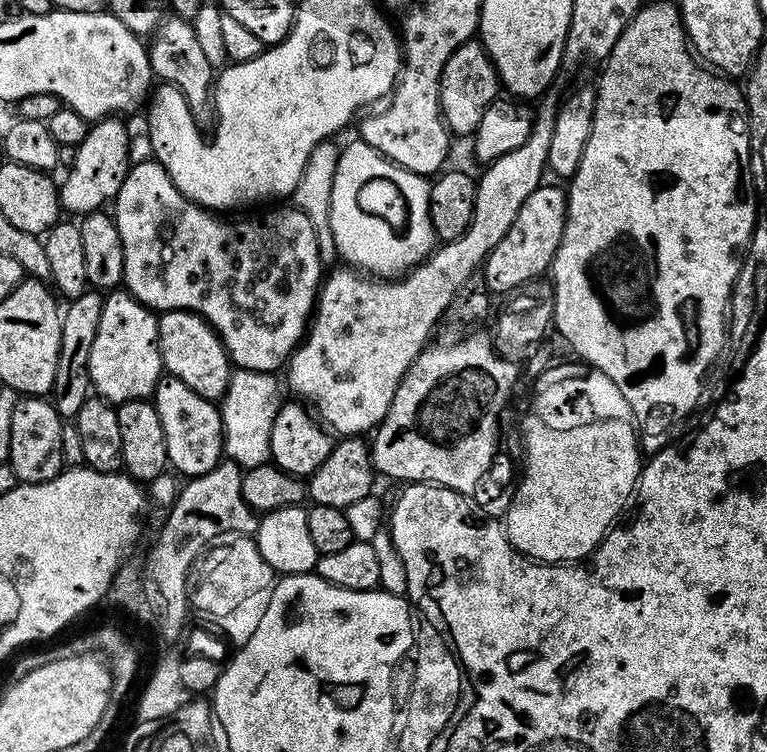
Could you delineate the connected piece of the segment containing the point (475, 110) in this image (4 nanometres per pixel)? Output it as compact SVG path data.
M473 38L458 46L458 50L446 58L440 79L440 112L449 133L471 137L482 122L482 114L486 114L501 92L500 76L483 43Z

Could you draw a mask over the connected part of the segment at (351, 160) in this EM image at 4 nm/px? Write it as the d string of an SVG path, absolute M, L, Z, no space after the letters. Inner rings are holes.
M356 138L353 139L353 144L348 144L339 149L340 157L337 162L337 170L334 172L333 178L333 193L330 194L330 210L329 210L329 224L334 234L334 242L337 244L337 253L339 259L345 265L351 266L353 269L359 270L364 274L375 274L380 278L400 278L405 275L409 270L416 267L417 264L427 260L432 255L434 249L430 247L430 242L438 242L438 237L431 224L431 210L430 202L428 201L429 194L429 181L423 176L414 174L410 170L406 170L402 166L398 166L392 160L387 160L384 155L378 150L374 150L366 143L365 140ZM388 248L414 248L414 262L412 258L404 256L404 254L390 254Z

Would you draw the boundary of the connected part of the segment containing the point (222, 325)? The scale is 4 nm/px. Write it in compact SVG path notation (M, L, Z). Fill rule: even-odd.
M155 158L138 161L129 167L126 178L116 195L114 207L116 207L114 219L118 226L118 238L122 238L122 262L124 263L122 284L135 300L142 302L157 314L170 310L197 312L212 329L220 333L220 341L224 343L224 348L228 351L228 359L237 369L245 368L248 371L275 373L276 368L283 369L287 365L288 357L300 347L300 341L304 339L310 327L322 283L322 265L318 258L318 238L315 237L314 226L306 213L301 212L295 206L276 208L273 212L264 212L261 216L254 217L253 220L236 220L233 224L228 224L223 228L218 221L208 220L209 209L200 207L180 193L178 186L174 186L170 174L166 174L164 167Z

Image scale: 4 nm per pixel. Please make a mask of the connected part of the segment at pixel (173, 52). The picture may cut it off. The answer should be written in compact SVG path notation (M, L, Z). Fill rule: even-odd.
M169 15L156 29L147 49L153 77L165 84L173 84L186 98L186 106L190 106L190 114L198 127L211 129L216 123L214 69L201 49L193 25L178 15Z

